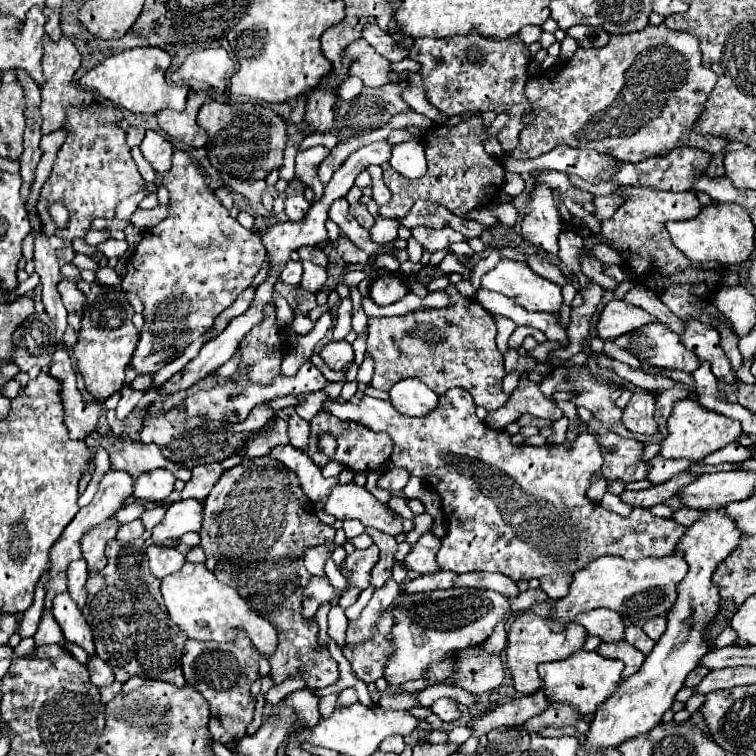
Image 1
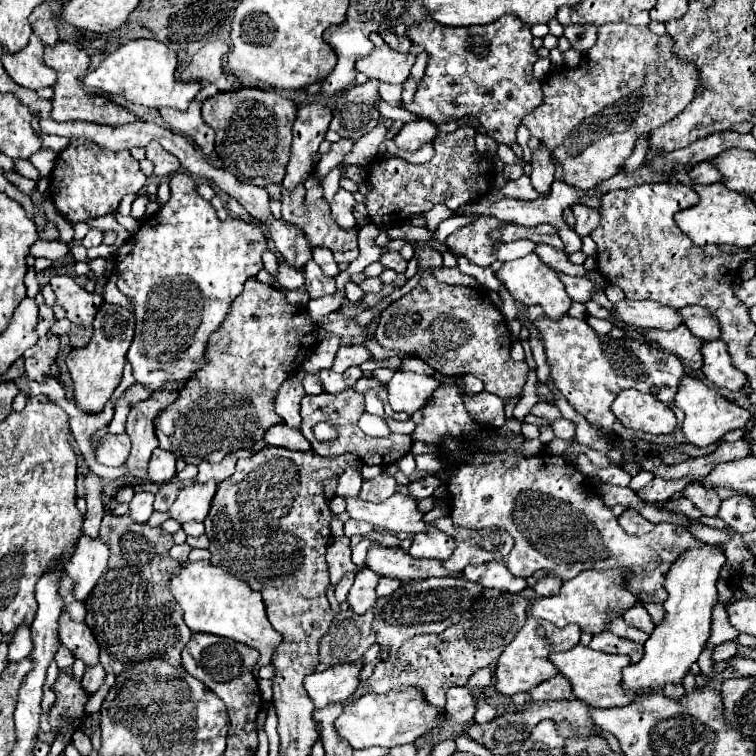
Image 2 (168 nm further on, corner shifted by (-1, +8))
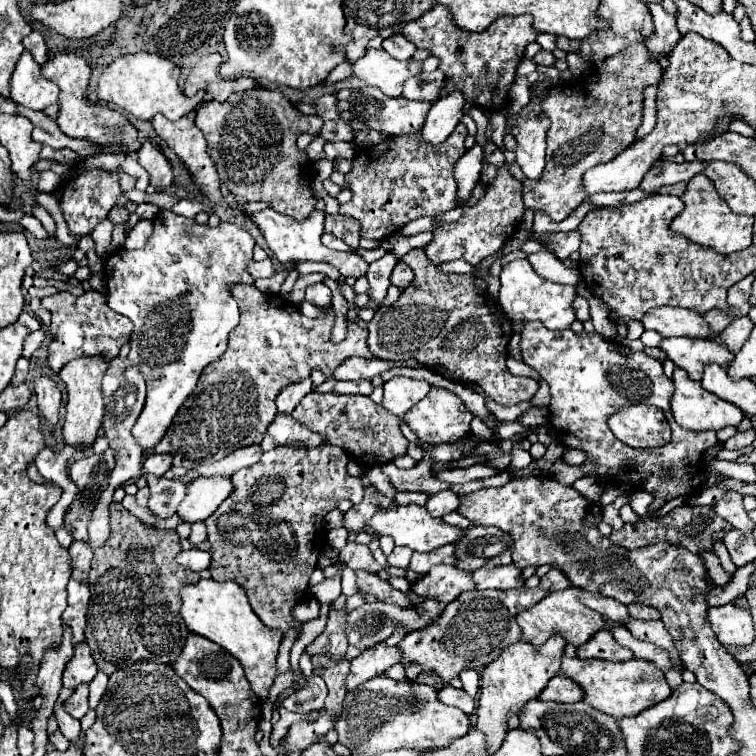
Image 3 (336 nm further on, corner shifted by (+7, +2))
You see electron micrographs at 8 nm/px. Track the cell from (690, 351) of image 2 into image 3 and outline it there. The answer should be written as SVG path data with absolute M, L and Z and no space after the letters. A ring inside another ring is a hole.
M665 338L661 346L675 366L683 368L689 378L701 380L707 364L729 366L735 360L735 354L725 348L719 340L703 340L703 338Z

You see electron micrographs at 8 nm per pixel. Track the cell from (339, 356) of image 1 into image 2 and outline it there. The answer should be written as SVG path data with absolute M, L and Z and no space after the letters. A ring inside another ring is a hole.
M351 344L351 346L341 346L335 362L333 362L333 370L335 372L345 372L351 366L359 366L361 362L369 360L371 352L363 346L363 344Z

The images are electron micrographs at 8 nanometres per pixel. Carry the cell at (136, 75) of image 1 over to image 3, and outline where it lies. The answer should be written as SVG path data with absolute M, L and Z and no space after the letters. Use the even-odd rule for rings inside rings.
M139 52L121 56L101 74L95 98L103 102L113 102L115 106L131 112L135 118L151 120L155 114L163 114L169 120L179 120L181 116L187 116L189 112L197 110L197 106L203 100L203 98L187 98L181 92L179 74L181 74L179 66L157 54Z

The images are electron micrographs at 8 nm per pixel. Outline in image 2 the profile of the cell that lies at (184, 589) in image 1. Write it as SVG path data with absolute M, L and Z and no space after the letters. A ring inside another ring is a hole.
M187 560L181 564L181 570L171 578L171 594L183 610L185 624L193 632L207 632L257 648L260 658L253 669L256 675L261 666L271 663L271 654L275 646L281 642L281 634L273 630L273 626L269 624L261 594L251 590L247 582L229 576L225 570L215 568L205 560Z

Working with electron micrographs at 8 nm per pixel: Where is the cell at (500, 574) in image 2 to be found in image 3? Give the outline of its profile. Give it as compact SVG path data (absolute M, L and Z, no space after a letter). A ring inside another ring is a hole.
M515 564L509 566L497 566L497 568L483 568L473 572L473 580L479 590L519 590L525 586L525 578L521 576L521 568Z

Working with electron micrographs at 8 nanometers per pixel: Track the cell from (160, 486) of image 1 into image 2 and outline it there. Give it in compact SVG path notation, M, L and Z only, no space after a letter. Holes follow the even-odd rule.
M157 448L153 452L149 468L147 468L147 480L157 486L163 486L163 484L171 482L173 476L175 476L175 456L167 450Z

